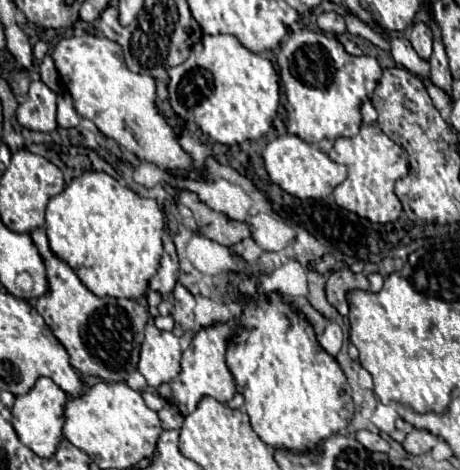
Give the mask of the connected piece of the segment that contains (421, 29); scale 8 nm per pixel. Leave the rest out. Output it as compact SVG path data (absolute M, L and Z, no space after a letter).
M416 23L412 27L412 33L410 33L410 43L414 47L414 51L424 59L428 61L430 55L432 55L432 31L426 23Z

